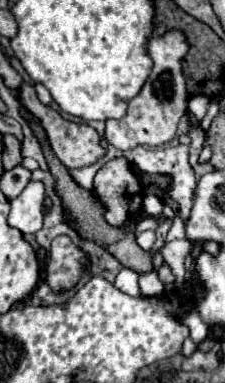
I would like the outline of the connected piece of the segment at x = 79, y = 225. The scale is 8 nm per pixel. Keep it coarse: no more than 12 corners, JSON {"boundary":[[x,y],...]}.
{"boundary":[[35,128],[65,222],[135,272],[151,252],[135,242],[135,222],[111,226],[105,206],[81,188]]}

